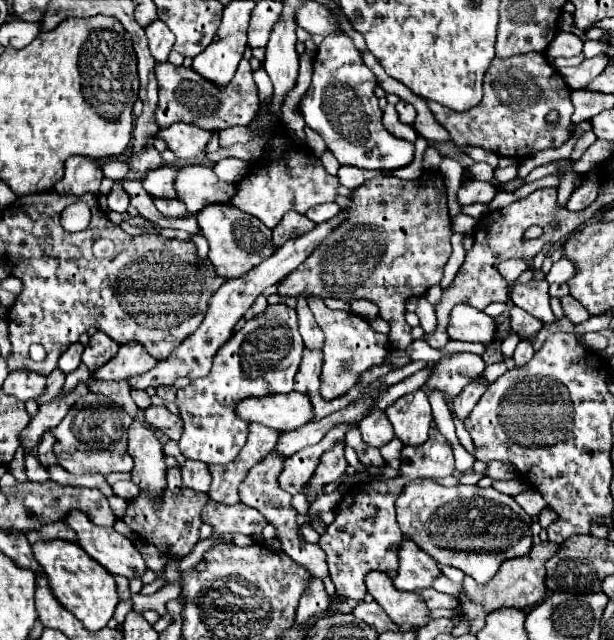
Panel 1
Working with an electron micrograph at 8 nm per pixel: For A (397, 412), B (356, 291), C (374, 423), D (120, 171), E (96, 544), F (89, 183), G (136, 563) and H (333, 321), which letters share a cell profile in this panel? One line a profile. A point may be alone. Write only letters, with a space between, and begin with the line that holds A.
A
B
C
D
E G
F
H

